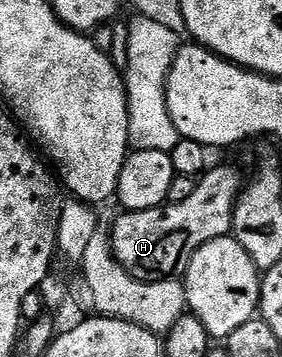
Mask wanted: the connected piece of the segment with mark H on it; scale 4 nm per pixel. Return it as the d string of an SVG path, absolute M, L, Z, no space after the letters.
M218 165L207 168L197 178L192 195L184 203L158 205L148 211L122 211L114 221L114 229L109 230L110 246L114 249L114 258L126 268L128 275L141 281L168 281L177 278L185 270L190 257L204 243L212 239L231 236L234 228L234 204L242 192L244 177L241 177L230 165Z

